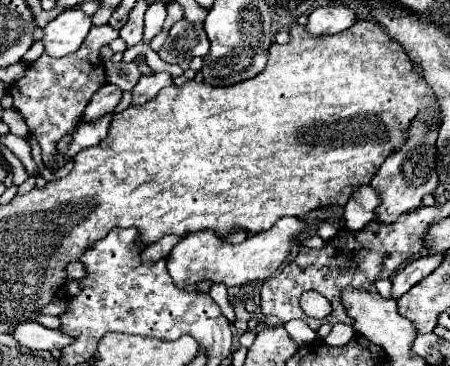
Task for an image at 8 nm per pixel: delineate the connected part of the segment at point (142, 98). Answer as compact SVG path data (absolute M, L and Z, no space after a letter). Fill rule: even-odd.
M154 71L152 75L148 77L140 77L138 85L134 87L134 93L132 93L132 105L142 105L150 99L154 99L158 95L160 89L172 85L172 75L166 73L166 71Z

